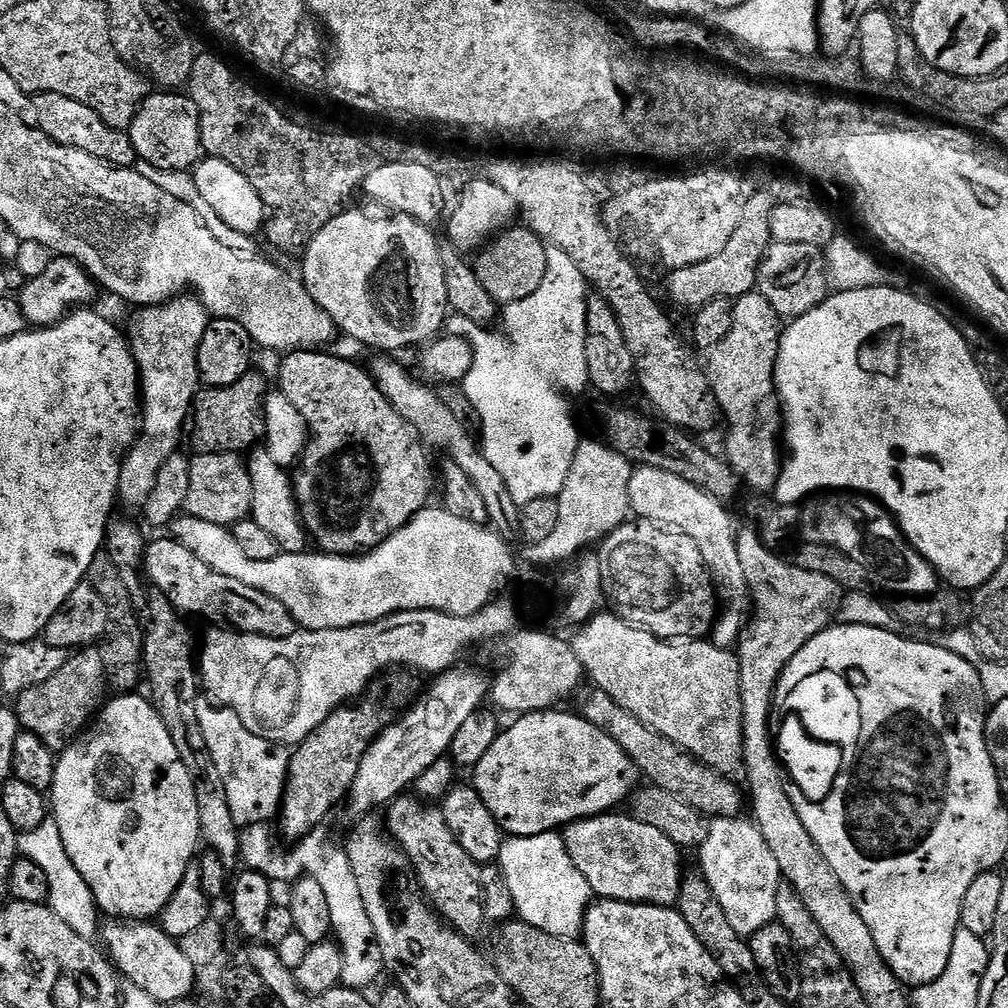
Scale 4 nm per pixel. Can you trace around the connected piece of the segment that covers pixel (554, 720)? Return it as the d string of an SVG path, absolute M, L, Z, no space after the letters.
M549 710L546 712L526 712L515 717L516 720L512 725L505 727L501 731L500 736L494 742L494 746L490 746L490 751L483 756L482 762L478 762L475 768L470 772L470 783L475 788L477 794L482 798L482 802L486 802L486 810L490 810L490 814L494 814L494 818L500 823L501 829L508 836L533 836L534 834L542 834L543 832L555 832L563 829L565 826L574 823L576 820L582 820L589 816L603 816L611 813L620 803L627 801L629 797L637 791L638 773L634 762L626 754L626 750L622 750L622 746L618 742L614 742L614 738L610 738L610 734L606 734L602 730L598 730L598 726L594 726L589 720L584 719L583 715L572 712L560 712L564 710Z

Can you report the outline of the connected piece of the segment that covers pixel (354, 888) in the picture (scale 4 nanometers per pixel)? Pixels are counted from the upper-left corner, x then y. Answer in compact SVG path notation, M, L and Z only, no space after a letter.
M255 824L254 826L250 826L249 828L243 829L240 833L240 860L242 861L243 867L247 869L247 871L250 872L256 872L261 873L264 877L266 877L268 880L271 880L274 884L286 883L287 884L293 884L296 883L298 880L300 880L304 876L310 876L312 878L316 878L318 882L321 883L322 890L325 891L326 895L326 902L329 903L329 911L330 911L330 920L331 920L331 926L333 930L333 935L335 938L335 941L340 945L340 949L343 952L343 960L342 960L342 978L341 978L341 985L346 988L352 988L356 991L366 990L367 987L372 985L380 976L383 977L383 974L385 973L385 967L384 967L384 959L382 958L382 948L378 944L378 940L374 938L374 926L371 925L370 918L367 917L367 911L366 906L363 905L363 899L362 894L359 891L359 885L358 881L355 879L354 870L352 870L350 866L350 859L347 858L347 854L345 852L345 849L341 847L341 845L338 843L338 845L335 844L334 841L331 840L330 837L327 836L326 833L324 833L324 830L317 830L315 832L312 832L308 837L306 837L304 840L299 841L295 845L296 848L293 850L292 853L289 854L289 856L283 856L282 853L276 852L276 840L277 837L274 835L272 837L271 827L269 827L268 824Z

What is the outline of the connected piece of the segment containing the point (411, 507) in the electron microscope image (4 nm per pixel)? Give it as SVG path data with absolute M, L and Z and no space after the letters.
M293 350L281 360L284 361L280 364L279 391L300 408L310 433L303 463L294 472L301 517L321 553L330 556L367 554L402 530L402 526L411 522L429 503L428 495L432 492L429 453L374 382L367 367L359 368L352 360L331 356L328 350Z

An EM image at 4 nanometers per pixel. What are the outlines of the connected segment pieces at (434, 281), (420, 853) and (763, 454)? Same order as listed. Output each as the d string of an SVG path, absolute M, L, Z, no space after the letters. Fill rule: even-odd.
M345 210L326 222L326 226L322 226L322 230L302 252L302 279L308 287L308 293L318 302L320 308L330 314L341 333L345 332L350 339L357 340L368 348L376 348L372 350L379 350L384 354L396 354L399 348L408 348L411 344L423 345L431 341L445 327L445 321L450 316L446 274L440 257L441 241L436 240L429 225L421 224L413 217L403 214L392 217L393 220L383 220L380 216L367 216L364 212ZM402 248L406 248L406 272L402 272L400 264L394 264L398 268L388 270L388 254L400 254Z
M405 794L396 797L391 804L387 805L387 812L386 832L388 836L395 840L401 850L407 854L413 868L416 869L416 876L420 880L420 886L424 889L428 903L439 912L444 923L449 924L452 929L464 937L477 938L476 936L490 931L492 927L491 932L497 926L513 919L514 909L510 890L506 886L504 875L500 873L499 867L483 864L470 858L470 854L466 854L466 850L462 850L462 846L458 846L450 826L446 826L443 811L439 807L425 802L415 795Z
M759 291L736 298L730 332L719 347L711 349L710 356L716 360L706 364L713 397L723 419L728 419L728 441L723 449L726 459L741 481L756 492L771 493L782 471L782 405L776 390L781 320Z

